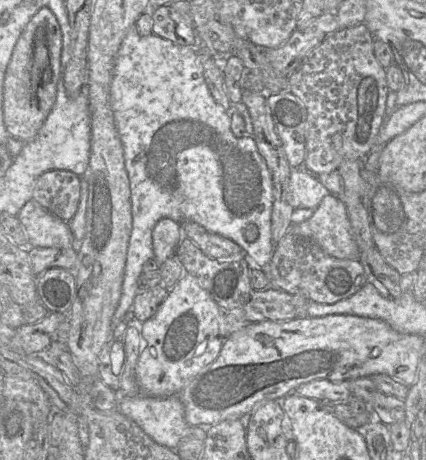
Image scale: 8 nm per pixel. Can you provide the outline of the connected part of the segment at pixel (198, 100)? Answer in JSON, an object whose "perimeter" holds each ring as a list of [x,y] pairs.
{"perimeter":[[[136,25],[131,27],[124,37],[115,59],[113,78],[110,88],[110,105],[123,145],[123,156],[125,169],[129,179],[132,207],[132,230],[127,249],[121,297],[112,318],[112,330],[114,330],[120,322],[125,321],[129,313],[132,315],[132,306],[134,298],[137,295],[137,281],[142,273],[142,267],[145,262],[150,259],[154,259],[152,231],[157,222],[163,218],[169,218],[178,223],[187,221],[198,223],[206,230],[235,242],[243,249],[245,256],[252,260],[256,266],[259,266],[259,268],[264,269],[268,267],[276,245],[272,240],[271,232],[271,214],[273,206],[273,182],[271,172],[265,159],[259,153],[254,138],[250,135],[247,137],[237,138],[231,130],[231,112],[236,111],[244,118],[246,130],[246,120],[251,120],[247,106],[241,101],[232,104],[231,109],[226,110],[215,101],[204,79],[200,56],[197,54],[194,46],[181,46],[155,34],[142,37],[137,33]]]}

